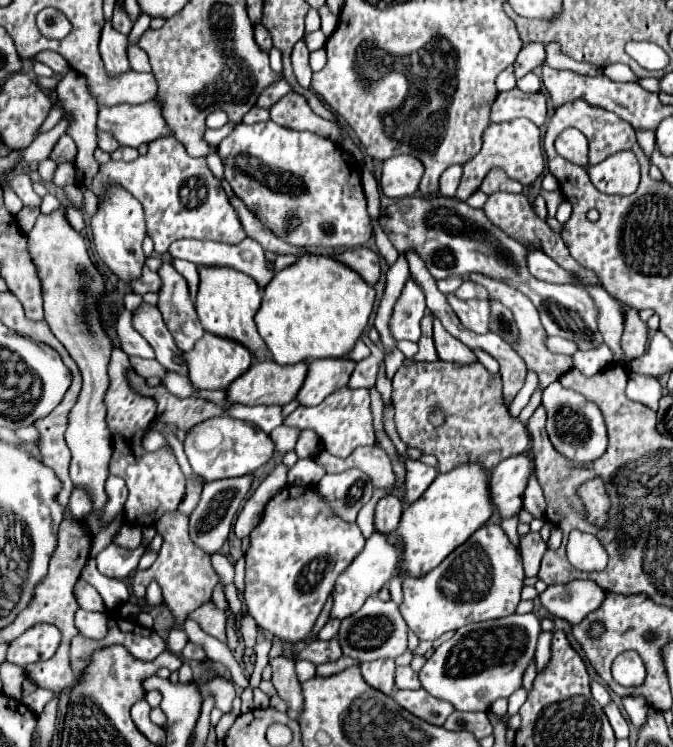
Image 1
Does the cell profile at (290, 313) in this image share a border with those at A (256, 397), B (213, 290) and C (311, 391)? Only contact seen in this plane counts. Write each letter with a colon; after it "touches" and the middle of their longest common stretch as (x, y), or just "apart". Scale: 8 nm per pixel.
A: touches (285, 364)
B: touches (256, 326)
C: touches (326, 358)

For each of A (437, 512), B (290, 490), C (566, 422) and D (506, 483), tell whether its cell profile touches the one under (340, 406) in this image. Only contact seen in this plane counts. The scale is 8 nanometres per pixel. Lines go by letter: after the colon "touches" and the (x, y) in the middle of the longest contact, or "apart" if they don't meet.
A: apart
B: apart
C: apart
D: apart

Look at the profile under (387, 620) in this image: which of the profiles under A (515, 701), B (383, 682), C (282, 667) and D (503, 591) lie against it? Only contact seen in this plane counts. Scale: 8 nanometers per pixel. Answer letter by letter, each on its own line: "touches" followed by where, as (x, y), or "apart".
A: apart
B: touches (377, 659)
C: apart
D: touches (403, 618)

